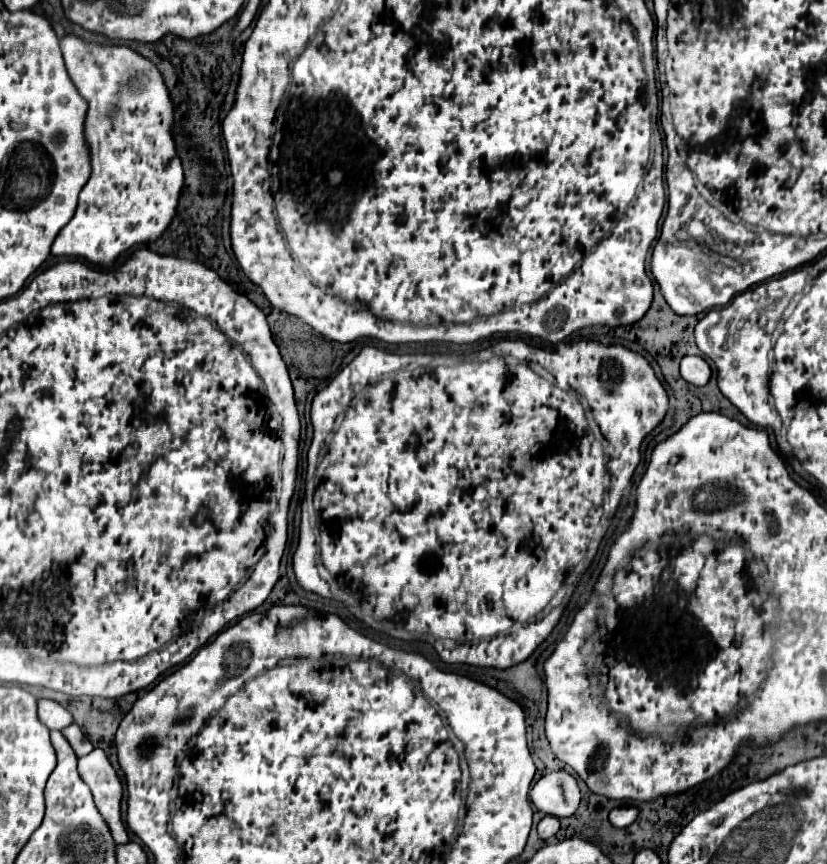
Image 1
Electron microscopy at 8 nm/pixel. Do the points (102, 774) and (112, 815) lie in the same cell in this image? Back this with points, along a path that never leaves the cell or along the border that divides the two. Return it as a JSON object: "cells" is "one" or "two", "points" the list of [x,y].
{"cells":"one","points":[[104,806]]}

